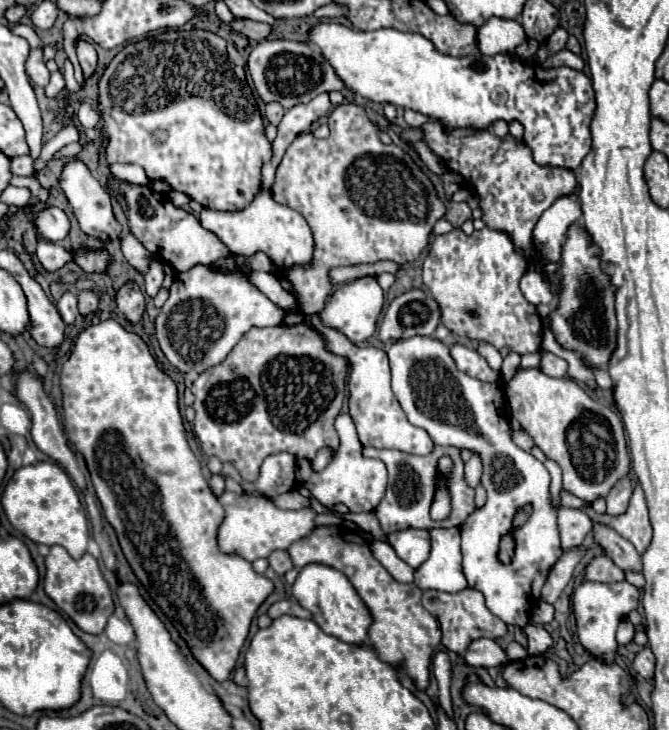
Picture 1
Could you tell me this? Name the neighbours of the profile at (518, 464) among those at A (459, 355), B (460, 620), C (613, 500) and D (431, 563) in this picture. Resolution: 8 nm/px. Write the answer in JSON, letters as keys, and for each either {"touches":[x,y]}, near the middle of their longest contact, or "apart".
{"A":{"touches":[466,372]},"B":{"touches":[487,606]},"C":"apart","D":{"touches":[462,558]}}

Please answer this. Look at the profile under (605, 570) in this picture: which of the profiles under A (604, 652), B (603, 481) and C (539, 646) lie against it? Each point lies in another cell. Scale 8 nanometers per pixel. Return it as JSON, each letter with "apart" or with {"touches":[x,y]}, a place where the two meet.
{"A":{"touches":[601,581]},"B":"apart","C":"apart"}

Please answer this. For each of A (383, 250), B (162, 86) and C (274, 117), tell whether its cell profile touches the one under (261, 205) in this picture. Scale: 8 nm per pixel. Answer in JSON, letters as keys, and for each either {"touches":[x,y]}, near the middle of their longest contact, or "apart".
{"A":{"touches":[309,228]},"B":{"touches":[235,210]},"C":"apart"}

